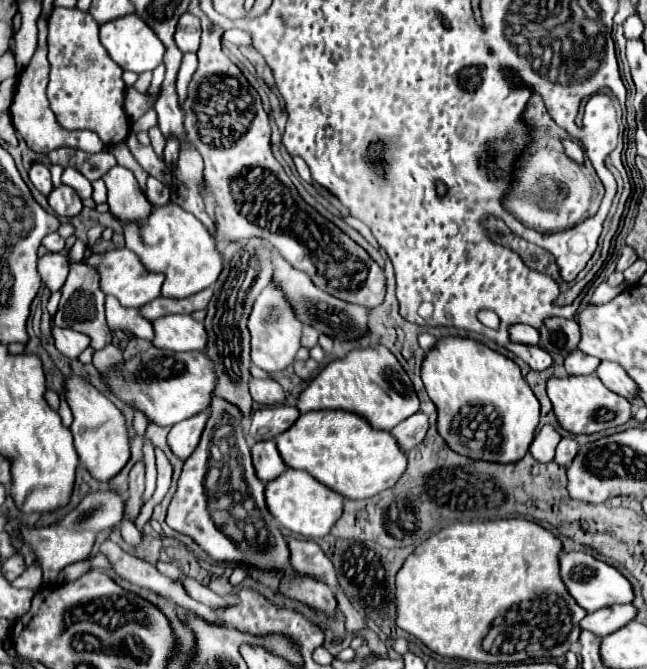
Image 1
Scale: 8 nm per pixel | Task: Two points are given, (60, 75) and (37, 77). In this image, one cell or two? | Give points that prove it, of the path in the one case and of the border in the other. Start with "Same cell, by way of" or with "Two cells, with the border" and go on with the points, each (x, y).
Two cells, with the border (48, 19), (47, 45), (51, 71), (47, 86), (47, 98), (50, 109), (52, 109), (58, 123), (64, 129), (90, 130), (97, 133), (104, 142)

